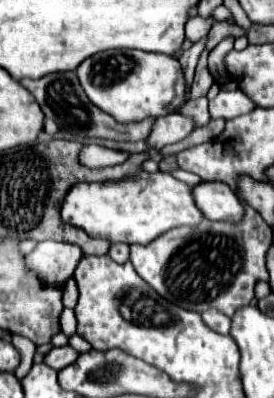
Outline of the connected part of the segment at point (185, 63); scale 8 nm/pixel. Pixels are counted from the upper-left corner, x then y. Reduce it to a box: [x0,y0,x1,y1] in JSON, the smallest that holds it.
[179,37,207,93]

